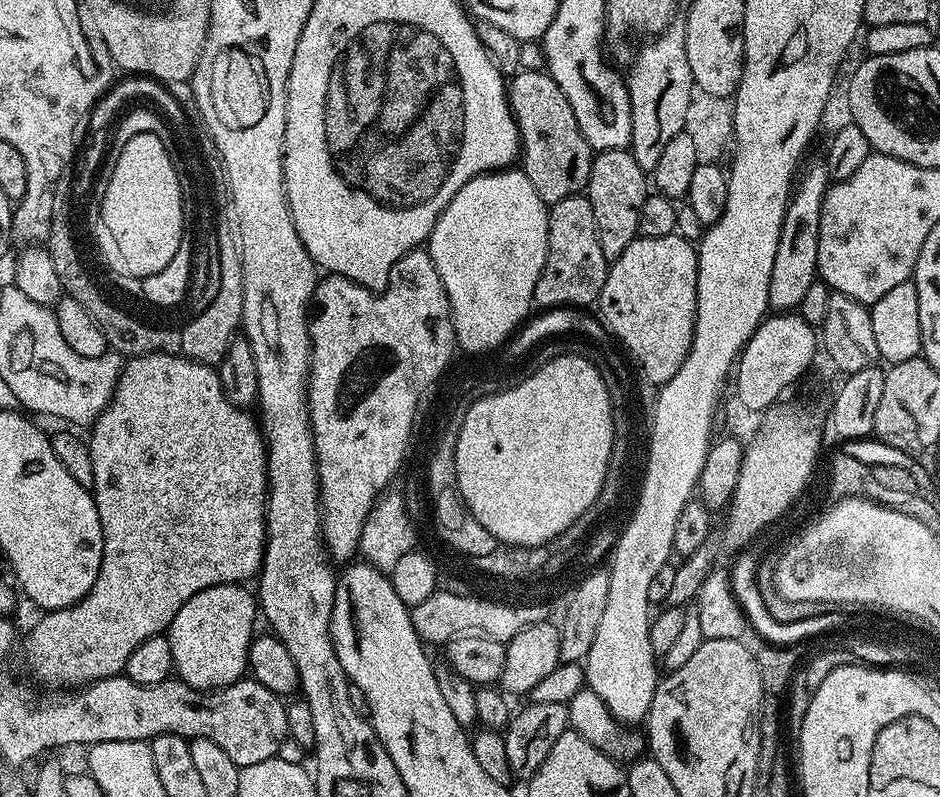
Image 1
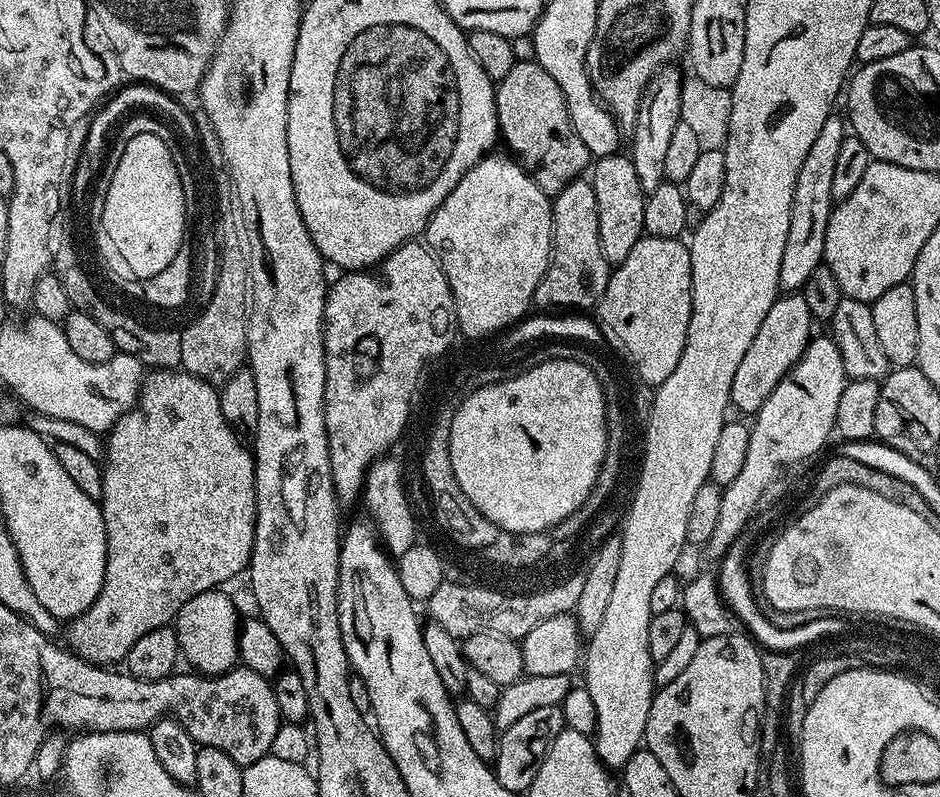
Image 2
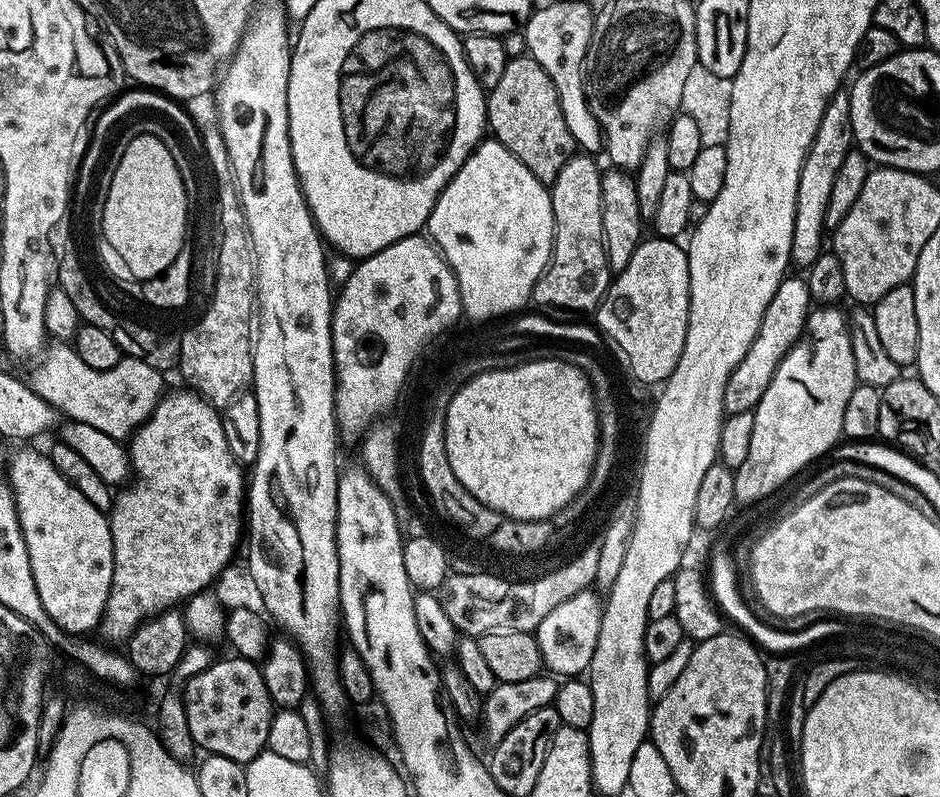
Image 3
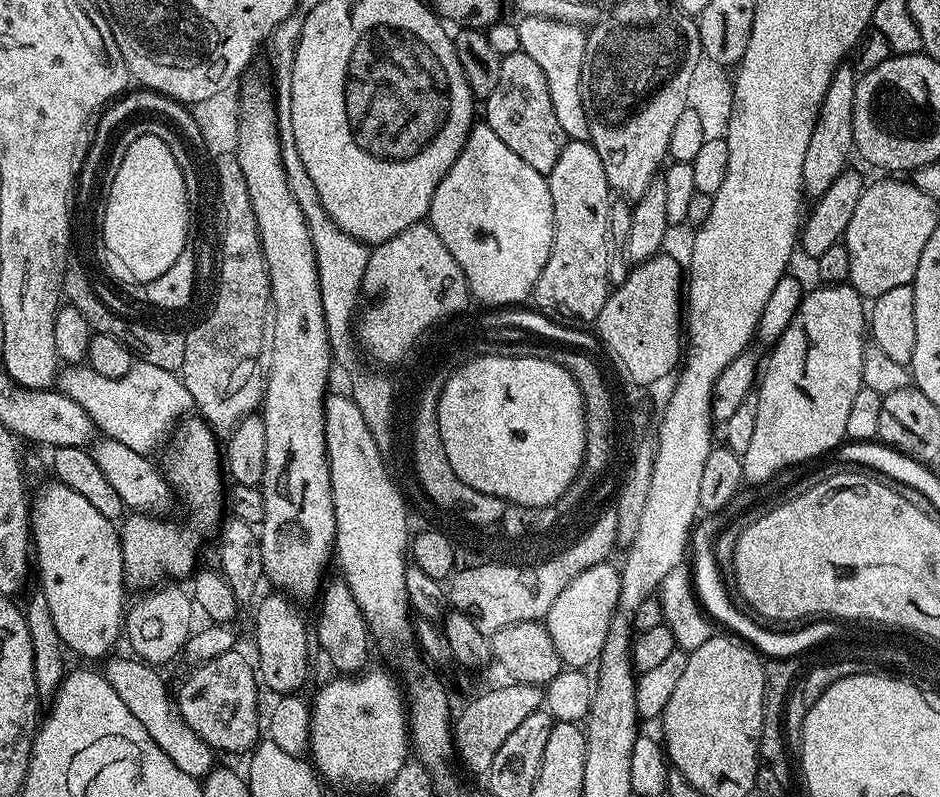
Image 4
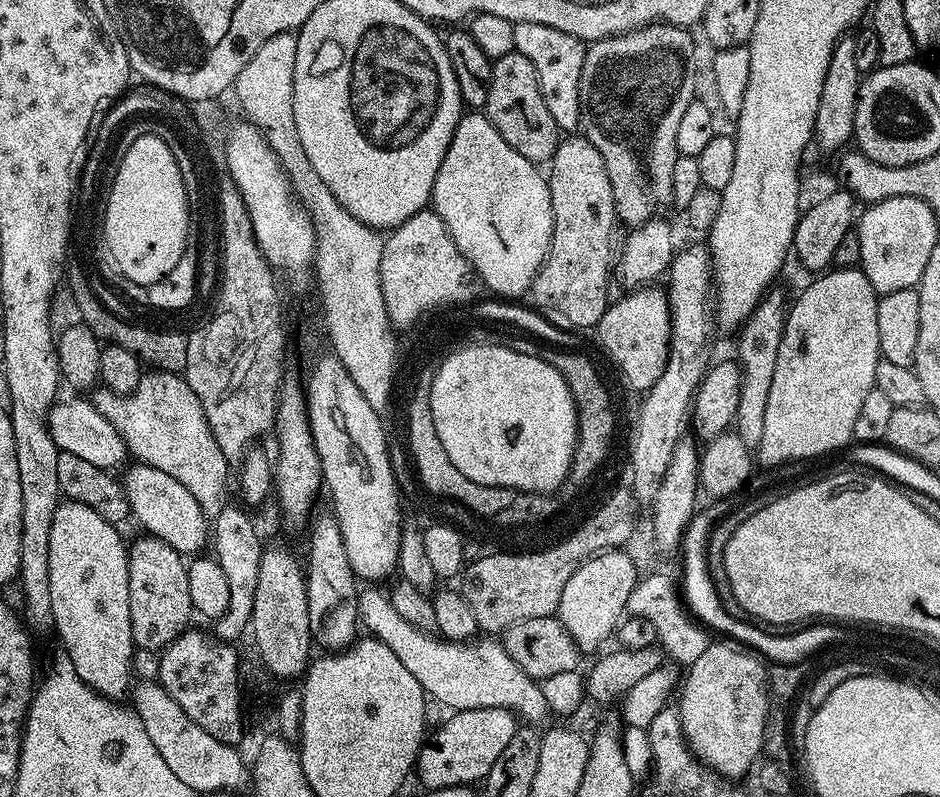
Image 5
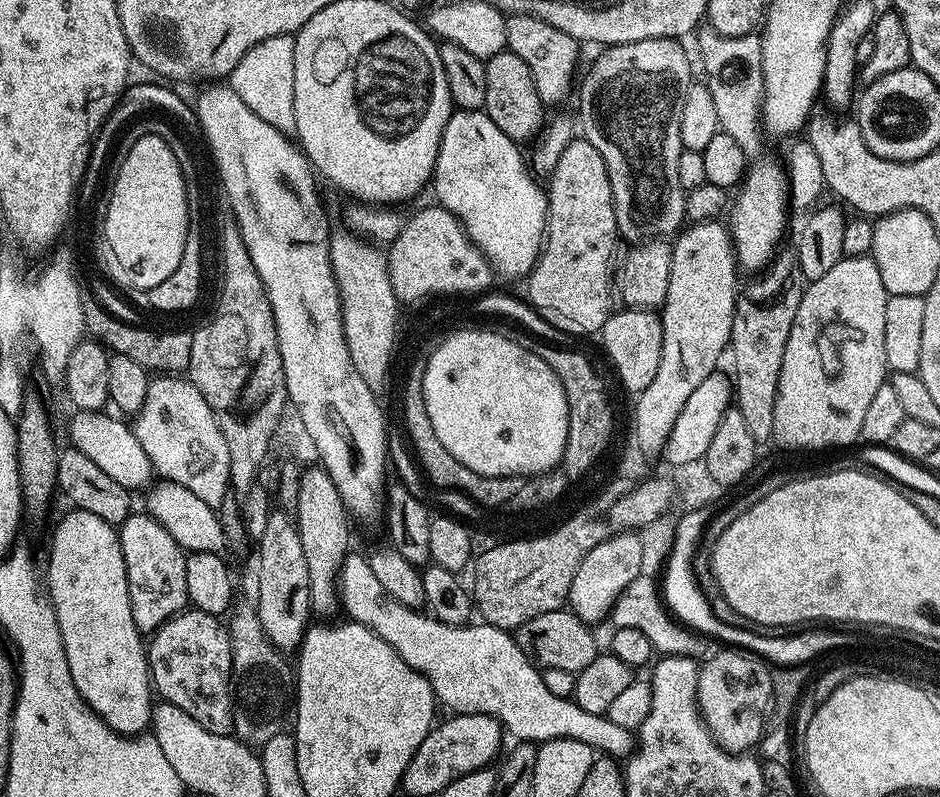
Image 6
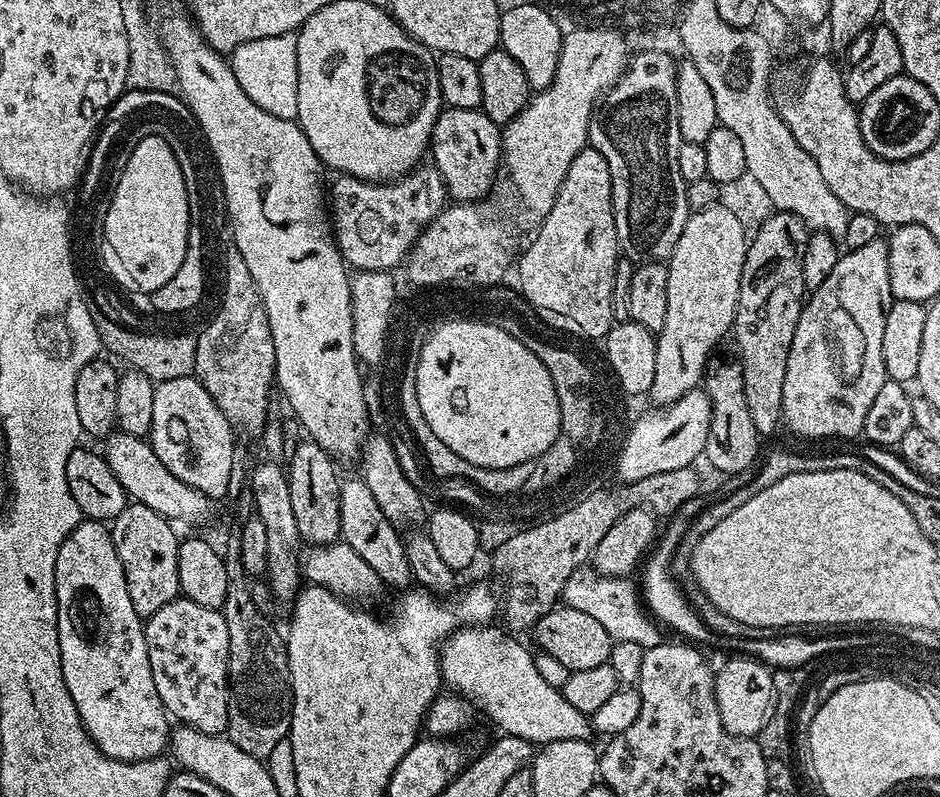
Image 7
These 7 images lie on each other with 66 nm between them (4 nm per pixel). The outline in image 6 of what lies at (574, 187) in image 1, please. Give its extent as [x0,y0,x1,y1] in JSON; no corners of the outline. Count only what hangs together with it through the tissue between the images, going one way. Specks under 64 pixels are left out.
[483,50,546,142]

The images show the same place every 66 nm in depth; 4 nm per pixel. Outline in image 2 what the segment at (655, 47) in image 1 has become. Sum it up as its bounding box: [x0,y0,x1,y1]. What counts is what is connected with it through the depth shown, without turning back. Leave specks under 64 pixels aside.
[630,66,684,194]

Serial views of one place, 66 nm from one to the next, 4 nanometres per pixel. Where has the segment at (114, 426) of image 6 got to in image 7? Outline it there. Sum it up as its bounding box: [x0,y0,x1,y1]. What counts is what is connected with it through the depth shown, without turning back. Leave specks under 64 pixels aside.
[102,430,213,524]

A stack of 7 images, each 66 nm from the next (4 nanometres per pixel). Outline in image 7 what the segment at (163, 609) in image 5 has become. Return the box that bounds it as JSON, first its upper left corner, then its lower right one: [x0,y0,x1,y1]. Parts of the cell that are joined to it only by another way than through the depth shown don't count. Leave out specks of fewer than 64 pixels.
[111,502,181,618]

